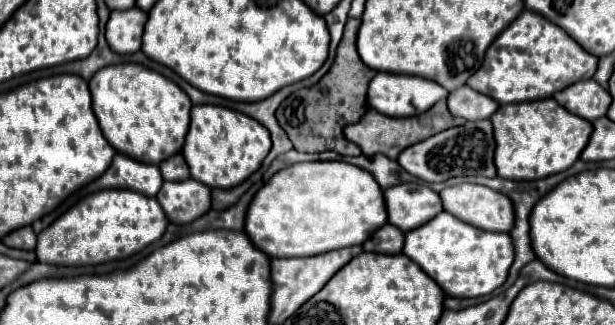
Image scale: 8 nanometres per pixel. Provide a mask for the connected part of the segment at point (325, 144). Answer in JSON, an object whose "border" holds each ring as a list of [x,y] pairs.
{"border":[[[347,20],[343,38],[339,42],[335,62],[329,68],[329,72],[311,88],[303,88],[293,92],[289,98],[281,102],[277,108],[277,120],[281,128],[285,128],[289,140],[293,142],[293,148],[299,152],[325,152],[333,150],[341,156],[359,156],[361,150],[355,144],[343,144],[343,128],[347,124],[353,124],[361,120],[361,116],[367,112],[367,84],[377,74],[375,70],[367,68],[355,48],[357,42],[357,30],[359,20]]]}

